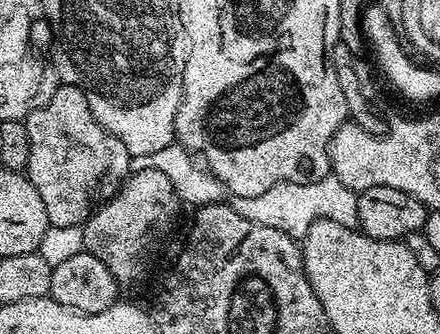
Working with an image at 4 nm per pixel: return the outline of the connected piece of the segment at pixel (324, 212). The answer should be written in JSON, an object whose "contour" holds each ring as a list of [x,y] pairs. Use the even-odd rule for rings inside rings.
{"contour":[[[332,174],[314,183],[281,180],[280,183],[274,183],[268,190],[264,190],[262,195],[235,196],[229,201],[229,205],[242,218],[256,221],[258,225],[272,226],[273,229],[288,233],[297,240],[306,236],[314,220],[339,222],[349,228],[355,227],[358,223],[357,193]]]}

